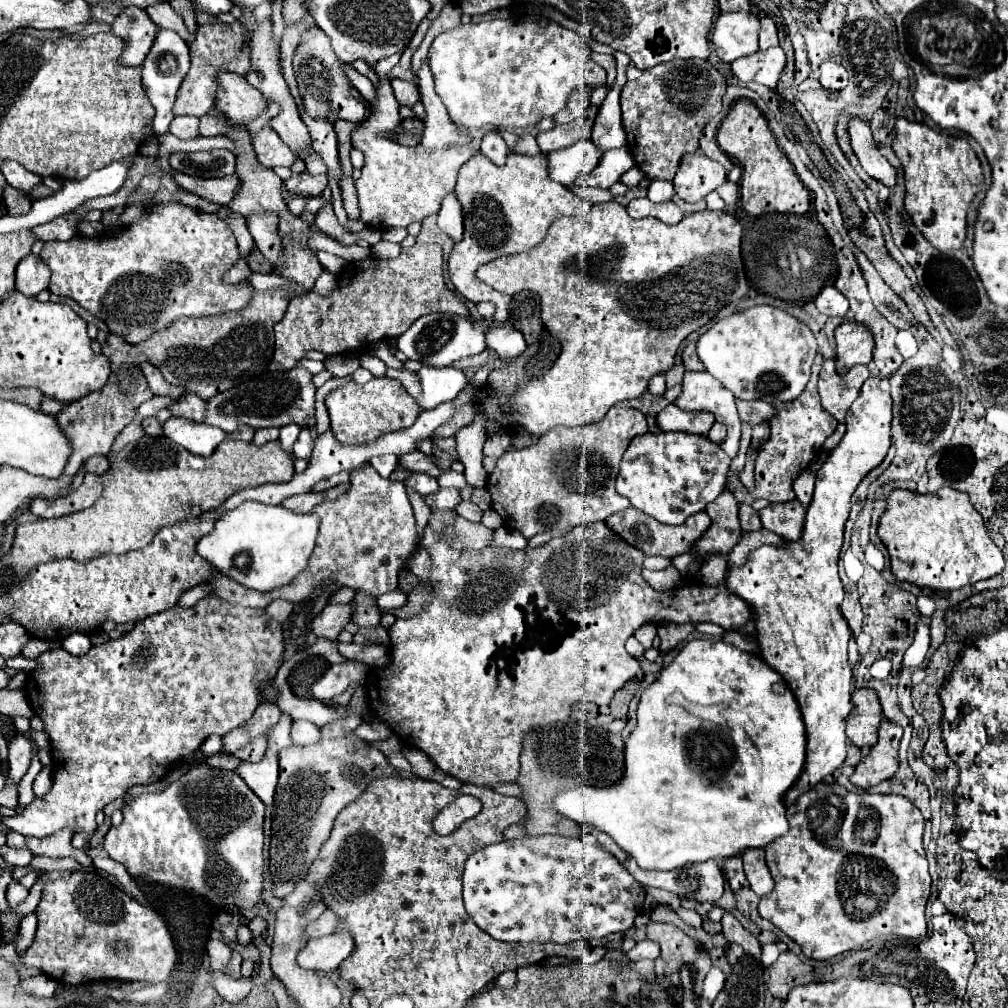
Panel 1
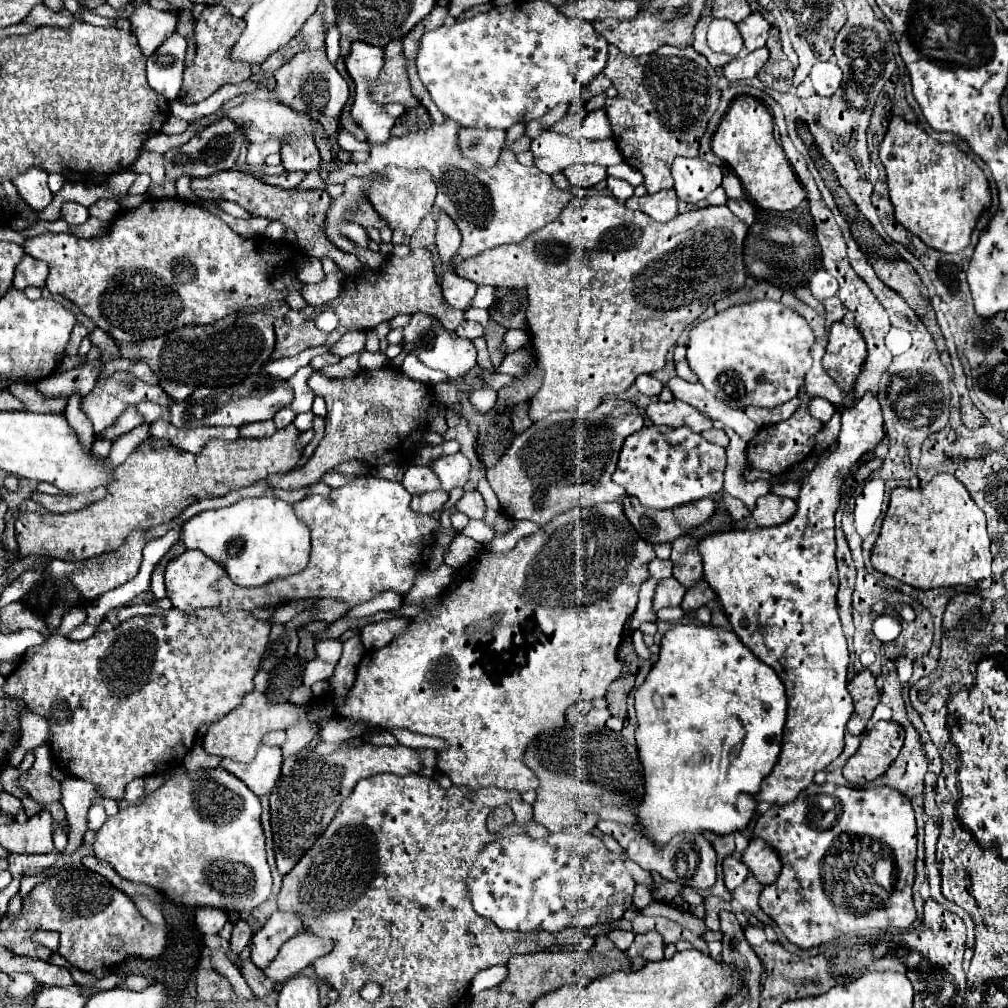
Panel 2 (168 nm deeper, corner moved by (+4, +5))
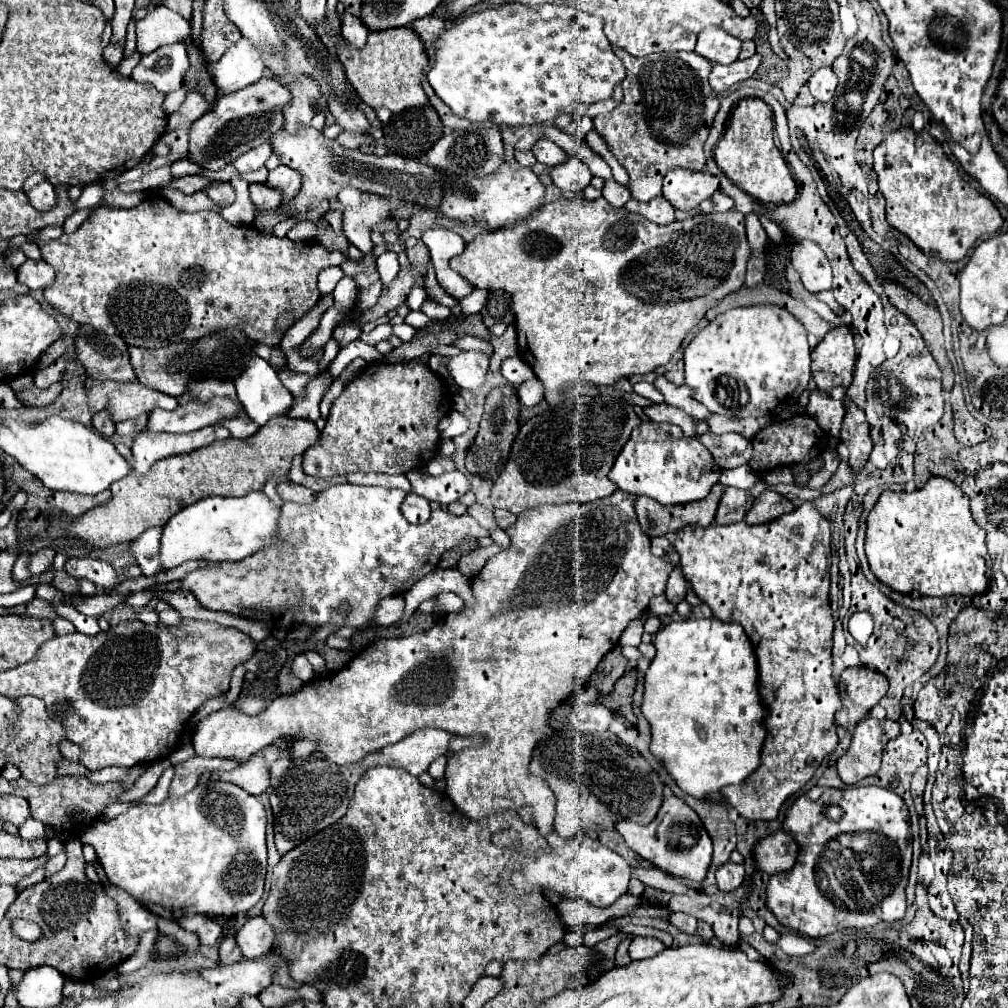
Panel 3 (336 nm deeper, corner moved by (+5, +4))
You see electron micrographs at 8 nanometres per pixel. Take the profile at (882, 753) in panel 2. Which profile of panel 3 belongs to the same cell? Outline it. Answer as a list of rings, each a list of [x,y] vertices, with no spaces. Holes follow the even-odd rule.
[[[873,717],[863,719],[853,731],[849,751],[837,761],[837,771],[843,783],[853,785],[875,775],[881,767],[883,747],[899,733],[901,729],[895,721],[877,721]]]

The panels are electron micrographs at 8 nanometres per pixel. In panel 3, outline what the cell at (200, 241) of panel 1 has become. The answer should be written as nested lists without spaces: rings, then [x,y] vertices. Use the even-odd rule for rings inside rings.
[[[149,195],[143,203],[139,203],[137,207],[131,209],[117,209],[117,207],[95,207],[93,215],[71,235],[61,235],[55,241],[47,241],[47,243],[39,243],[41,255],[43,259],[55,269],[57,279],[51,287],[45,289],[45,299],[63,315],[71,317],[77,323],[83,325],[91,325],[95,329],[99,329],[105,335],[119,335],[121,339],[125,339],[127,345],[137,345],[137,347],[165,347],[171,343],[181,343],[185,339],[199,339],[203,335],[209,335],[213,331],[217,331],[219,327],[241,327],[251,339],[257,339],[259,343],[265,345],[277,345],[281,341],[281,335],[275,329],[277,317],[283,313],[293,313],[297,319],[301,315],[305,315],[321,297],[319,289],[317,289],[317,275],[321,269],[331,267],[331,265],[341,265],[347,261],[347,257],[343,257],[337,251],[327,251],[325,247],[317,245],[317,243],[295,243],[287,237],[279,239],[275,235],[263,235],[259,231],[255,231],[255,227],[249,225],[231,225],[227,223],[219,213],[213,211],[197,211],[197,213],[187,213],[187,211],[177,211],[175,207],[171,207],[163,197],[159,195]]]

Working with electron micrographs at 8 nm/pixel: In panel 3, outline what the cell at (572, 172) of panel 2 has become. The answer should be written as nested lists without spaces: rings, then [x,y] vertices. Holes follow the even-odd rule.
[[[569,157],[565,163],[557,165],[551,169],[551,179],[553,183],[563,189],[563,191],[583,191],[585,187],[589,187],[593,175],[587,169],[587,165],[579,159],[579,157]]]

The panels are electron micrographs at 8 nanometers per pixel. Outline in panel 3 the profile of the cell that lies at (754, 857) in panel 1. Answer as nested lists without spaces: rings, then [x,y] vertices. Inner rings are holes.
[[[777,831],[757,841],[753,849],[753,859],[757,861],[759,871],[767,875],[777,875],[795,865],[797,853],[799,853],[799,847],[793,841],[793,837],[783,831]]]

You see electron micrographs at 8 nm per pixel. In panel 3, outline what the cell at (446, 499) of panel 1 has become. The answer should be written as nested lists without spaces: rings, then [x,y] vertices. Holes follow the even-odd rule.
[[[409,493],[401,505],[401,511],[403,511],[405,519],[411,523],[425,523],[429,519],[431,507],[429,507],[427,499],[423,499],[415,493]]]

